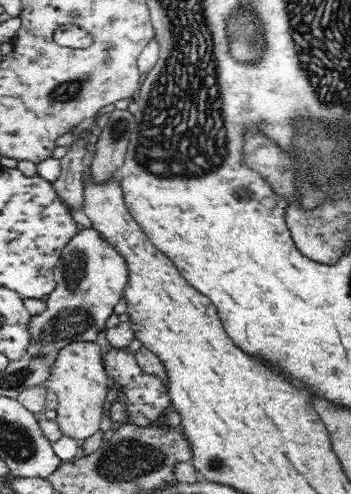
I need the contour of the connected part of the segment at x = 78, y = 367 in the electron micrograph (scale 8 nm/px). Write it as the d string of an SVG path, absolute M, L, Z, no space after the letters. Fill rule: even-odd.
M77 341L59 349L47 380L47 388L55 393L58 404L57 420L62 436L83 440L98 431L103 412L108 408L107 392L111 381L107 378L101 347L95 341Z

